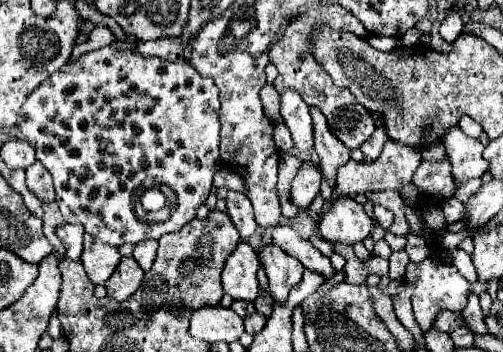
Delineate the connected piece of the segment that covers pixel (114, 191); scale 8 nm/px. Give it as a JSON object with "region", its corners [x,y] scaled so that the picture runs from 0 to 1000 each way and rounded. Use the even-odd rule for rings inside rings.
{"region":[[[203,134],[187,151],[163,156],[147,179],[127,185],[115,207],[107,207],[76,253],[68,253],[36,321],[36,361],[40,361],[44,384],[68,412],[72,452],[83,469],[91,469],[91,480],[103,491],[107,537],[111,537],[111,577],[123,599],[123,616],[135,634],[167,639],[167,656],[187,668],[203,690],[239,702],[247,690],[278,690],[286,679],[318,679],[330,662],[358,656],[378,622],[390,616],[394,588],[417,554],[425,491],[437,480],[433,310],[437,310],[433,247],[425,241],[425,230],[417,230],[417,219],[402,219],[374,173],[346,179],[346,173],[322,173],[318,162],[282,162],[278,151],[266,151],[266,145]]]}

